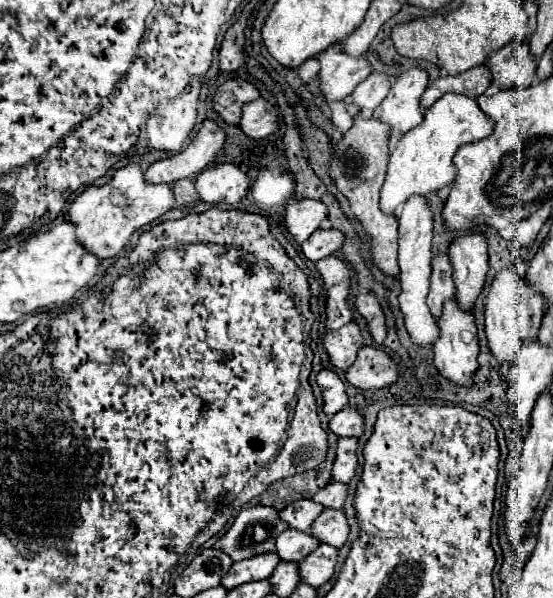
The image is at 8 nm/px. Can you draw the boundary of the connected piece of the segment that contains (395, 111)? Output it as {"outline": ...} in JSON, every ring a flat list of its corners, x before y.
{"outline":[[414,66,396,78,394,86,382,102,380,112,380,118,390,124,392,136,402,136,424,120,420,98,428,84,428,72,420,66]]}

